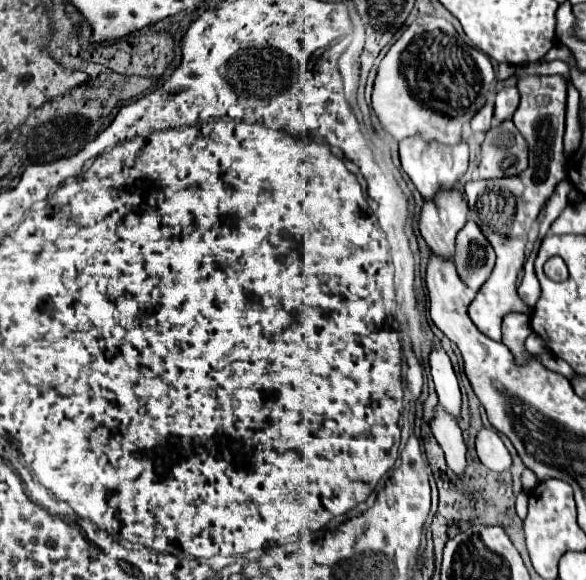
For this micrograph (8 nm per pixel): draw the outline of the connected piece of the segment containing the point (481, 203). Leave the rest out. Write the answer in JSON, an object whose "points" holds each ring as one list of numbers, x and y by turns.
{"points":[[529,76,517,82,521,104,513,116,519,132,529,138,529,168,517,176,473,180,465,184,465,194,473,210,473,220,485,232,497,254,497,264,481,286,479,294,469,306,469,318,487,338,501,342,501,324,507,312,527,312,527,304,517,294,517,274,525,264,527,232,537,220,545,200,553,194,555,186,567,178,567,159,563,152,565,130,567,78,555,76]]}

